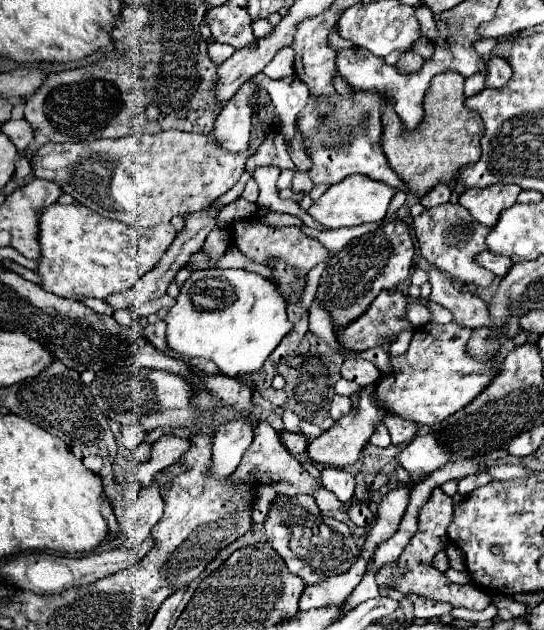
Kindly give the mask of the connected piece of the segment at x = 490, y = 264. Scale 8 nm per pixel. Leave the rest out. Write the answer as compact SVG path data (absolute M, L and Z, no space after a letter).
M487 250L481 252L481 254L477 254L477 256L475 256L475 262L477 262L477 266L493 272L495 276L505 276L507 270L511 268L511 264L505 264L505 260L501 260L501 256L493 256L493 254L487 252Z

